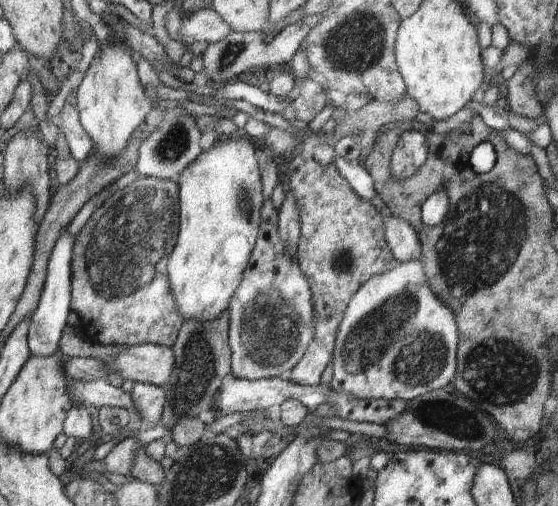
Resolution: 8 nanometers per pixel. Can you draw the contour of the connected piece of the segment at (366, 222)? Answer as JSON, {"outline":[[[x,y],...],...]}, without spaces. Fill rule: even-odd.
{"outline":[[[298,152],[288,157],[288,186],[289,193],[294,198],[296,209],[299,211],[299,222],[301,225],[301,238],[299,241],[298,265],[302,275],[310,286],[312,306],[314,312],[314,340],[306,349],[302,360],[296,364],[294,370],[284,372],[280,378],[302,386],[320,385],[320,376],[326,370],[326,366],[333,360],[334,344],[338,326],[344,318],[348,302],[354,294],[374,276],[389,272],[399,264],[391,254],[384,239],[383,216],[370,201],[364,200],[352,190],[346,178],[340,176],[338,168],[334,163],[319,164],[314,158],[304,158]]]}

